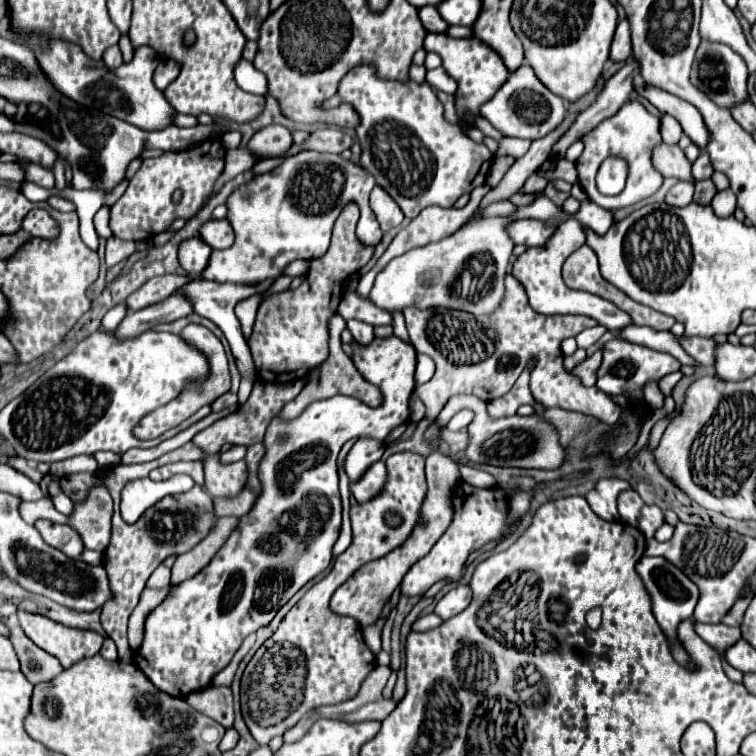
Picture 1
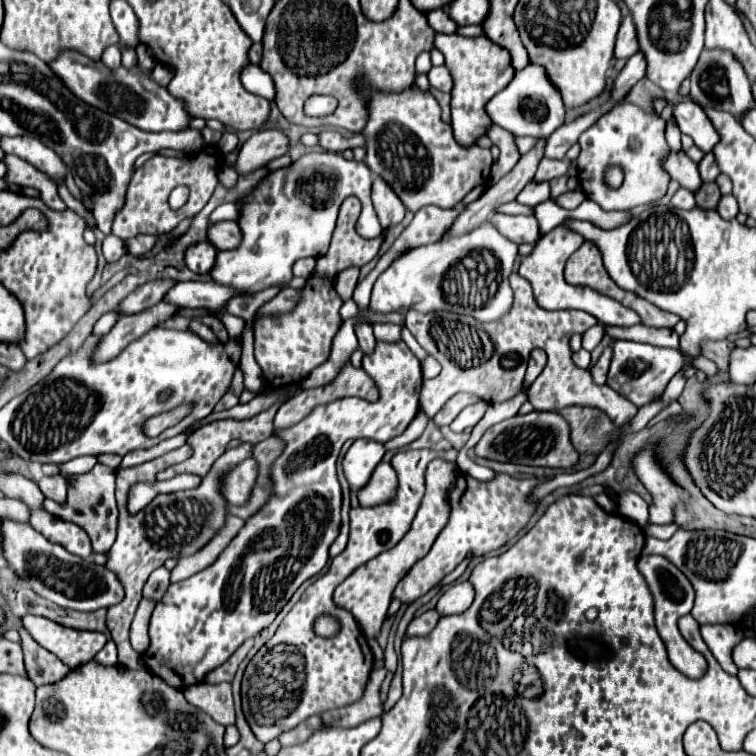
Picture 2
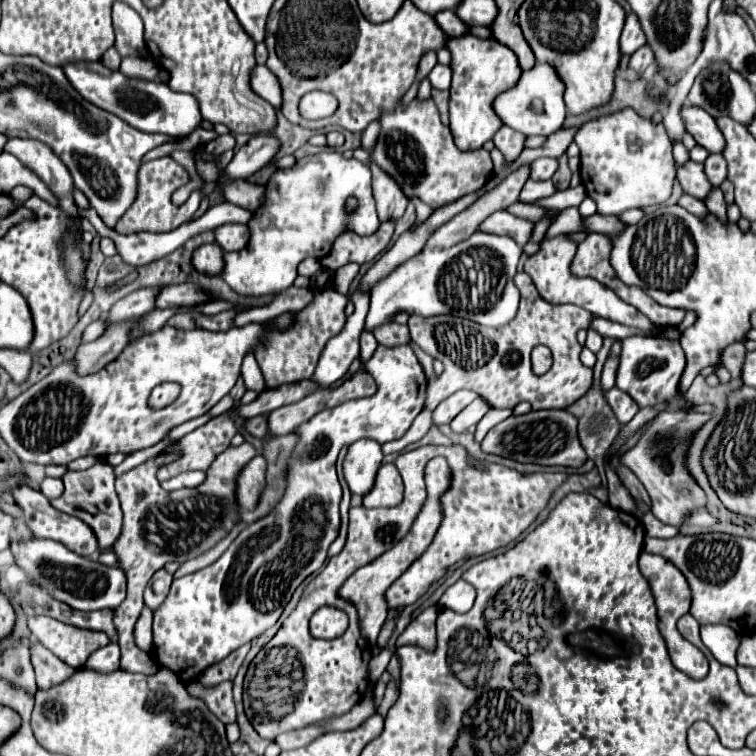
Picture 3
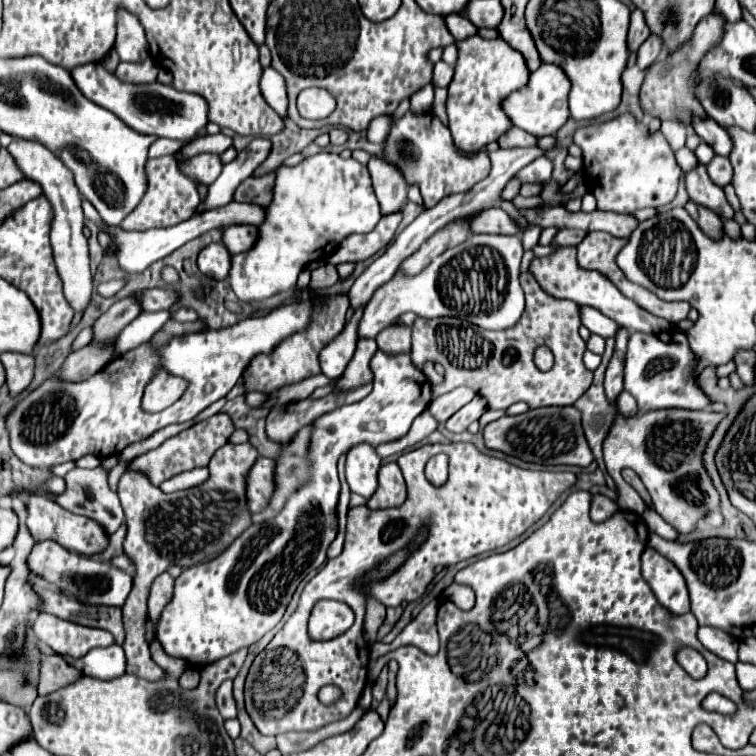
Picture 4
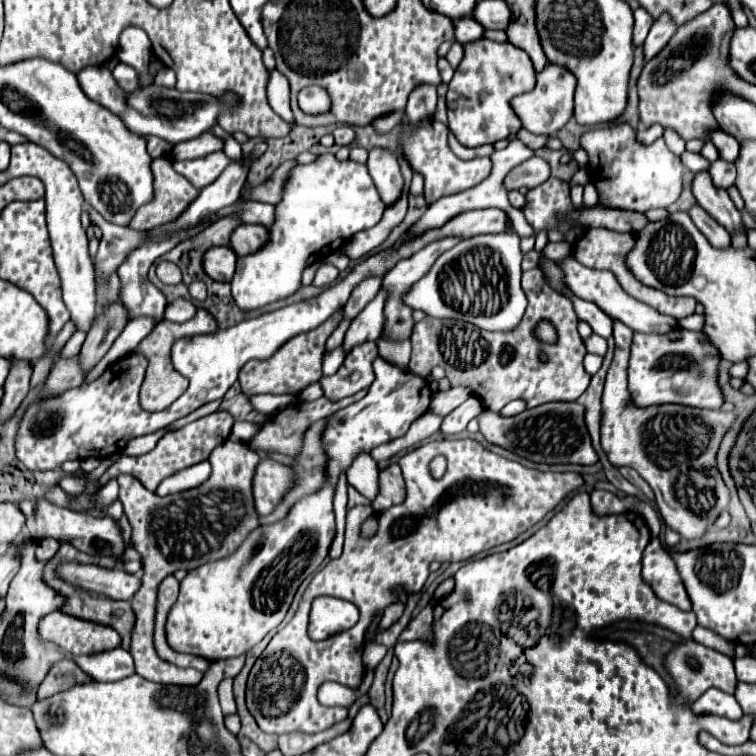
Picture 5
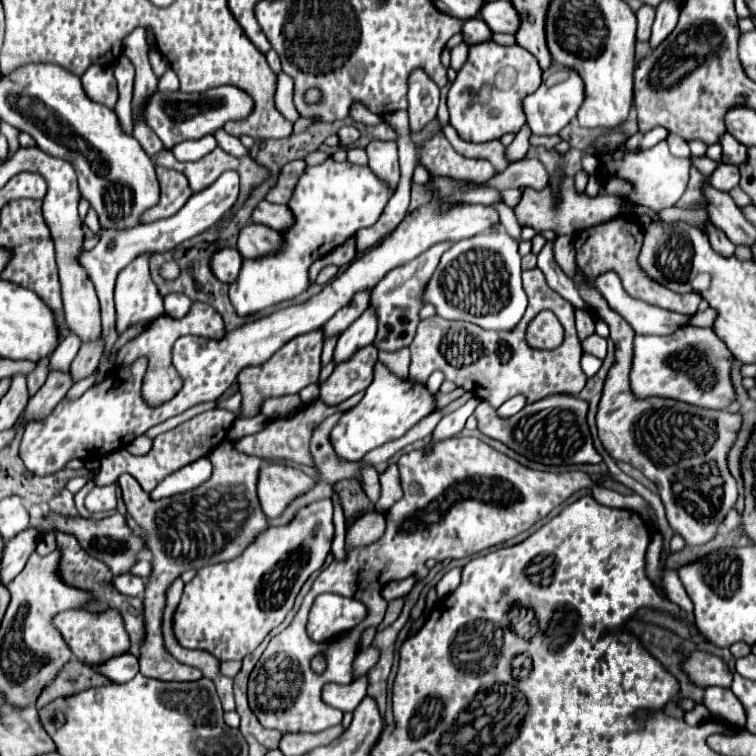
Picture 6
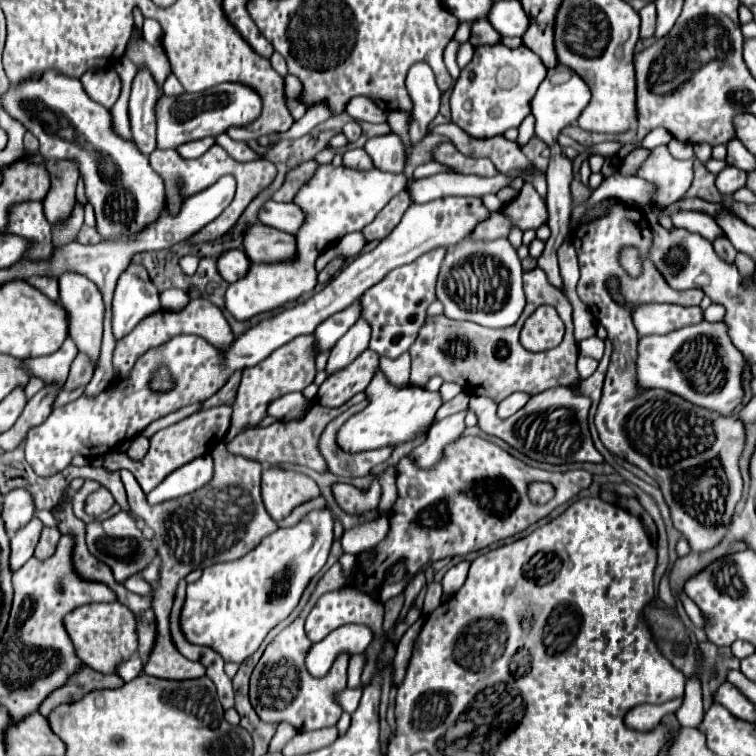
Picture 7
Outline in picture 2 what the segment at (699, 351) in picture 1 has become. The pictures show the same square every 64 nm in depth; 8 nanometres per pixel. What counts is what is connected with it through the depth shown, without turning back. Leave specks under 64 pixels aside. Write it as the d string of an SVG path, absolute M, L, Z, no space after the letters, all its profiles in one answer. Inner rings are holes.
M716 340L716 342L708 342L704 344L704 352L700 352L704 358L712 360L718 366L718 374L728 370L728 354L734 348L734 342L726 342L726 340Z

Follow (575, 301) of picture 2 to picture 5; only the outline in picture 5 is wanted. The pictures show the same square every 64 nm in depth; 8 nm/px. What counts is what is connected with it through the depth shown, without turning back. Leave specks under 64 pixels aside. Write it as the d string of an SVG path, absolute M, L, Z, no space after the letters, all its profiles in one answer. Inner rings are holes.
M574 254L566 256L564 260L556 262L560 266L560 270L564 272L564 286L578 298L582 300L588 300L588 302L594 302L604 314L608 314L610 318L614 320L620 320L622 324L626 324L628 328L632 328L634 332L654 332L654 334L666 334L670 330L676 328L676 320L672 316L664 316L660 312L656 312L654 308L650 308L648 304L642 304L638 302L636 298L628 296L620 284L616 282L614 274L612 272L602 272L602 270L590 270L582 264L578 264L578 260L574 258Z

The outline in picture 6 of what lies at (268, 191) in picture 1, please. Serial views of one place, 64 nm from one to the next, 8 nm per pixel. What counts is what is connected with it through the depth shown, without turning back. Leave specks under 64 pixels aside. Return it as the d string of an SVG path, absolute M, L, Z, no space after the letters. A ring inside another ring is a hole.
M332 158L318 166L306 166L286 204L294 214L294 224L280 232L284 238L282 246L264 258L244 260L240 276L230 284L230 300L236 312L248 316L302 294L308 288L310 264L344 244L360 228L376 224L388 196L388 188L370 172L368 166L334 162Z

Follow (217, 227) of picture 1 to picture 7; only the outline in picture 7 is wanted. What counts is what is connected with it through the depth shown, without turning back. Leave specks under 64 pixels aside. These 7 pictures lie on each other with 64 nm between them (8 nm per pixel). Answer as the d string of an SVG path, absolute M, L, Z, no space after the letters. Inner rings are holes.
M254 224L244 234L244 252L250 262L278 262L296 254L296 240L282 230Z

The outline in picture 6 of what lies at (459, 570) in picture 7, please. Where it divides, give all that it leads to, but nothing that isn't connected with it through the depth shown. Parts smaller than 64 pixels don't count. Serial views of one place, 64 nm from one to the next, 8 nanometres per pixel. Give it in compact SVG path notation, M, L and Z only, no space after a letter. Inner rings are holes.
M452 568L450 572L446 572L442 576L442 580L436 584L436 594L438 598L448 596L452 590L456 590L456 586L460 584L460 568Z

